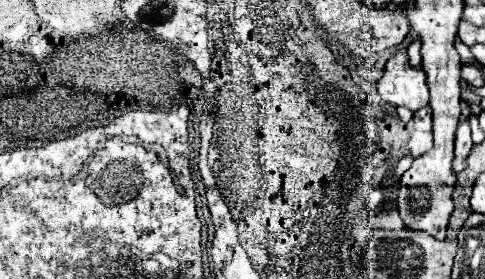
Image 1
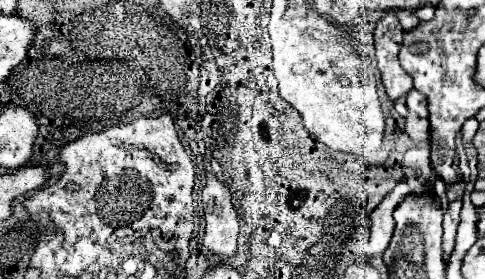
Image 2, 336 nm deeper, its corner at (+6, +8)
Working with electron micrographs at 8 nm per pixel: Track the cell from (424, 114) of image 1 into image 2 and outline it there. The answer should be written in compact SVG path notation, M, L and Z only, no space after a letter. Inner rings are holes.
M410 90L410 92L406 94L406 106L408 106L408 110L410 110L410 112L418 114L420 118L428 118L428 110L426 110L426 98L424 98L420 92Z

